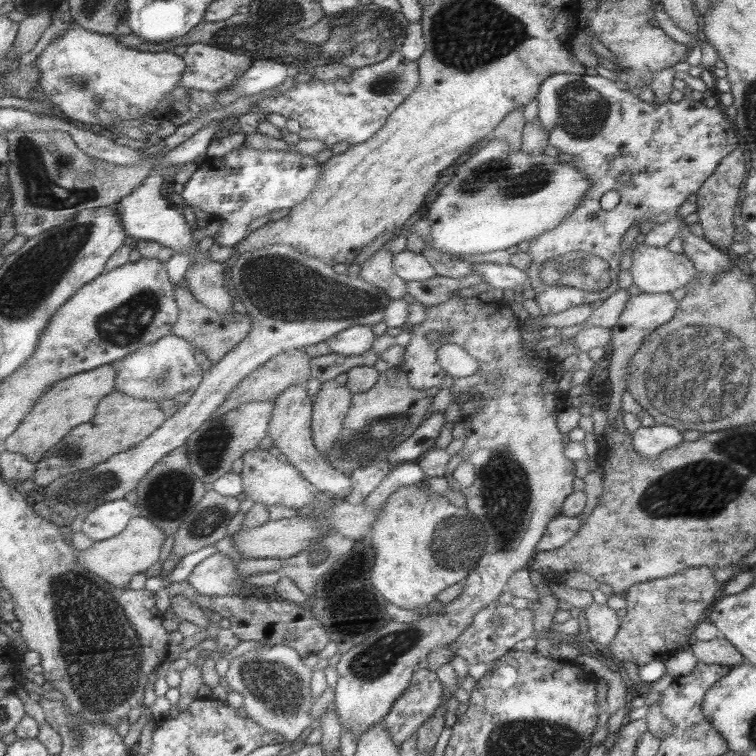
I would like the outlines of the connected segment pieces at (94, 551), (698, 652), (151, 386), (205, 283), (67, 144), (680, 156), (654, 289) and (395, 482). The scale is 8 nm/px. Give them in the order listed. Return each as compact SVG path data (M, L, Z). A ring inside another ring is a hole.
M135 513L120 534L106 540L94 541L92 546L86 550L78 550L76 552L77 563L91 574L109 582L112 587L127 589L135 574L145 573L158 561L160 547L165 537L165 532L159 526L150 522L149 518Z
M722 636L713 640L692 640L688 646L694 656L705 664L722 666L740 666L746 662L744 656L726 638Z
M172 332L156 342L138 347L138 350L111 363L116 369L114 391L156 403L165 399L174 399L175 396L188 391L196 391L205 370L196 360L195 349L191 342Z
M207 258L205 267L191 264L183 278L198 302L218 312L233 312L234 298L224 284L225 268L222 262L213 262Z
M7 131L3 135L9 143L8 177L15 228L28 239L72 220L81 210L113 206L134 192L153 170L152 158L128 166L92 159L62 131Z
M552 74L542 82L537 93L539 100L538 120L542 122L542 130L548 134L548 144L556 148L562 154L573 155L574 167L578 172L586 174L586 178L592 182L586 197L578 205L576 210L570 213L558 226L547 230L544 234L530 240L530 248L527 254L532 263L525 271L529 277L531 289L535 293L535 300L544 315L558 314L572 308L574 305L590 304L596 300L607 299L618 291L620 260L623 255L621 248L622 236L632 224L650 221L654 224L669 221L675 217L678 208L684 204L690 195L695 194L702 184L714 172L720 162L739 148L738 136L732 130L733 122L729 122L726 114L720 108L707 108L702 101L696 101L690 96L685 96L679 102L648 103L641 100L637 94L627 89L622 89L617 82L601 75L582 74ZM630 172L630 182L624 184L620 177ZM615 190L620 194L621 201L612 210L604 210L600 207L602 196ZM570 252L588 252L598 255L611 268L610 286L604 290L594 292L583 288L550 288L540 279L539 272L542 266L564 254Z
M634 245L632 250L633 284L642 293L672 293L686 286L699 272L686 254L675 254L666 247Z
M406 461L392 465L387 477L366 497L365 503L371 510L381 508L388 497L401 486L422 481L426 476L418 462Z

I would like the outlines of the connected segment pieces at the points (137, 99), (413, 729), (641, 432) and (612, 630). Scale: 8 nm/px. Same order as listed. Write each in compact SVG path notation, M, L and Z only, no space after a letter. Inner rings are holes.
M72 21L66 33L62 36L54 38L51 42L42 50L39 56L33 62L35 68L40 72L39 74L39 84L43 88L45 96L56 106L58 113L72 119L81 125L91 126L91 125L105 125L112 126L116 122L127 121L127 120L137 120L141 117L156 111L156 108L160 105L160 102L165 98L169 97L169 93L174 90L177 86L180 86L179 82L182 78L182 73L186 68L186 63L180 55L176 55L173 52L144 52L135 48L128 48L124 46L118 39L117 34L100 34L99 32L92 32L91 30L86 30L82 28L80 24L76 21Z
M419 669L414 672L410 681L410 686L402 693L392 705L390 712L385 716L386 730L390 732L392 742L400 748L412 734L417 734L417 731L422 726L424 721L427 721L437 708L443 703L444 686L437 678L437 672L430 672L427 669Z
M642 425L632 434L634 448L649 459L683 442L682 431L668 425Z
M592 602L585 608L584 614L588 621L591 644L596 647L609 646L621 626L617 611Z

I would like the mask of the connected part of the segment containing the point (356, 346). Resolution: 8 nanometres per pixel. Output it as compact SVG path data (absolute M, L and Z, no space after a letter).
M360 324L341 330L327 340L329 352L335 352L342 356L352 354L364 354L372 348L377 336L372 332L372 325Z

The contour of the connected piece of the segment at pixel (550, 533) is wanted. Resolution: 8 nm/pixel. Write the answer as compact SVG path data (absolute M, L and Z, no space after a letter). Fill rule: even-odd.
M558 515L554 517L547 526L546 532L538 541L538 551L555 550L564 546L578 532L582 521L579 517Z

